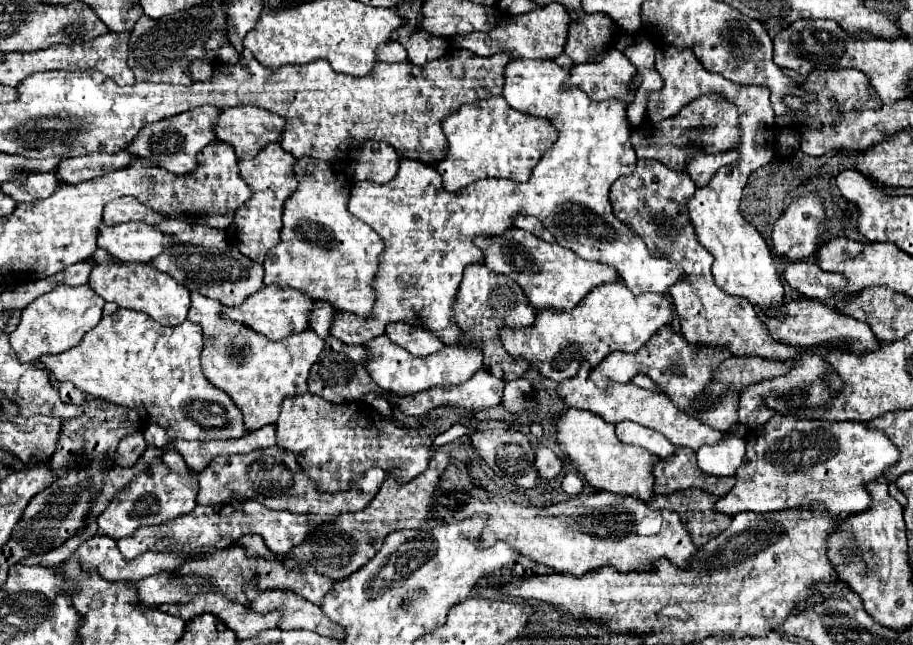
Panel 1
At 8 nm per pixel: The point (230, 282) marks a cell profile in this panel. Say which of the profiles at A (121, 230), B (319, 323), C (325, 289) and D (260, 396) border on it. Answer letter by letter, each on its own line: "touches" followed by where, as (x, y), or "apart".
A: touches (162, 251)
B: apart
C: touches (263, 274)
D: touches (207, 296)

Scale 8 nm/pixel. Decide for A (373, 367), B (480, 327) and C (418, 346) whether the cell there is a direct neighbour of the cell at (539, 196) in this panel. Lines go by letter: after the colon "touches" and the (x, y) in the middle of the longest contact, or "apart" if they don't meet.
A: touches (463, 347)
B: touches (452, 308)
C: touches (417, 325)

